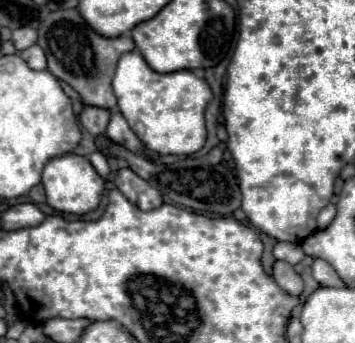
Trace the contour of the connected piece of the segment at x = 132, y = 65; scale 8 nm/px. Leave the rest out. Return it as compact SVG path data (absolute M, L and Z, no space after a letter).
M128 51L120 57L116 65L116 75L112 79L112 89L118 99L120 113L128 121L130 129L144 141L144 145L150 151L158 151L160 155L192 155L204 147L206 141L206 129L204 129L204 109L208 101L212 99L212 89L208 83L200 77L196 77L192 71L182 69L174 73L156 73L148 67L144 57L136 51Z

